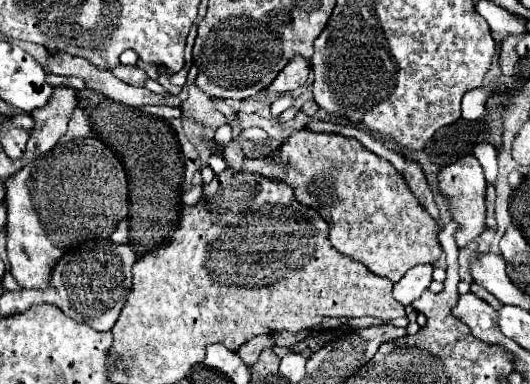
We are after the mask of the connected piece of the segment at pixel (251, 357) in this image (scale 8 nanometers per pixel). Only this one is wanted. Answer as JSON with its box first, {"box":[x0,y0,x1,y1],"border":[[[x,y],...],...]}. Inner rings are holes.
{"box":[237,336,273,366],"border":[[[257,336],[257,338],[253,338],[253,340],[249,340],[249,342],[245,342],[237,352],[239,352],[239,356],[243,358],[243,362],[247,364],[247,366],[253,366],[255,362],[257,362],[257,358],[259,358],[259,354],[265,350],[265,348],[271,348],[273,346],[273,336]]]}

